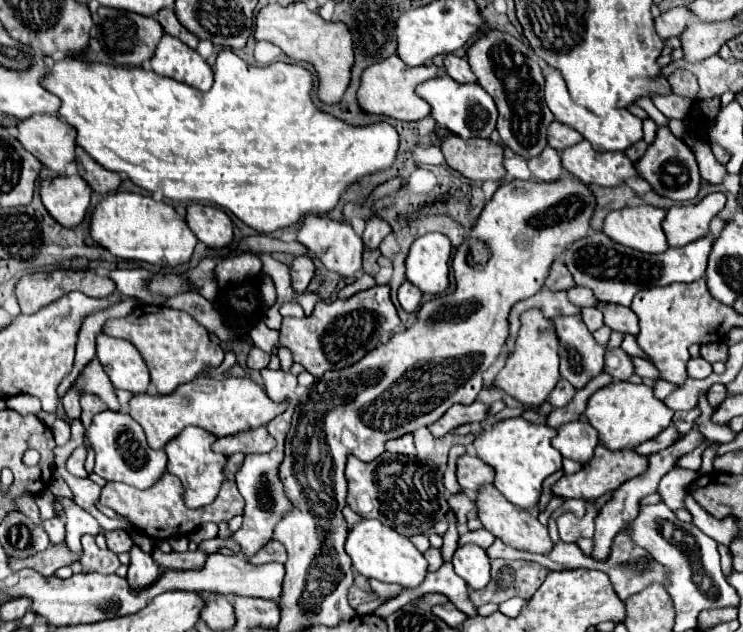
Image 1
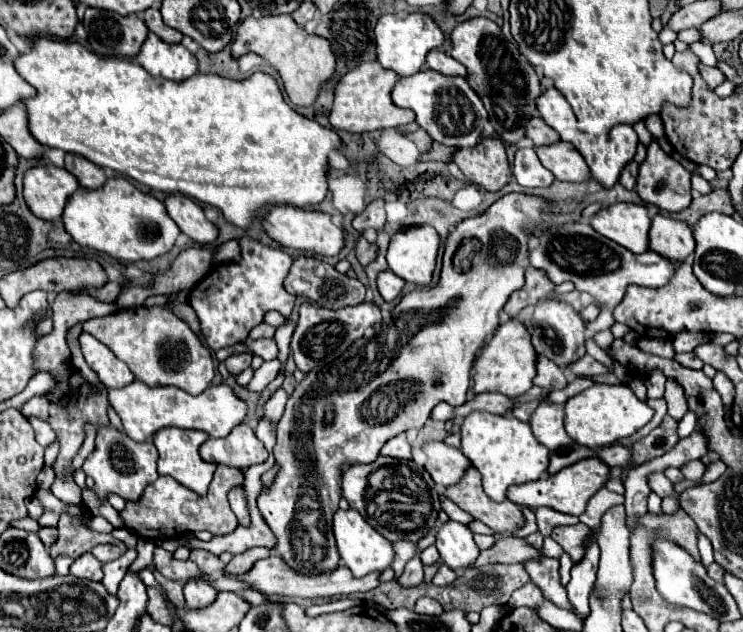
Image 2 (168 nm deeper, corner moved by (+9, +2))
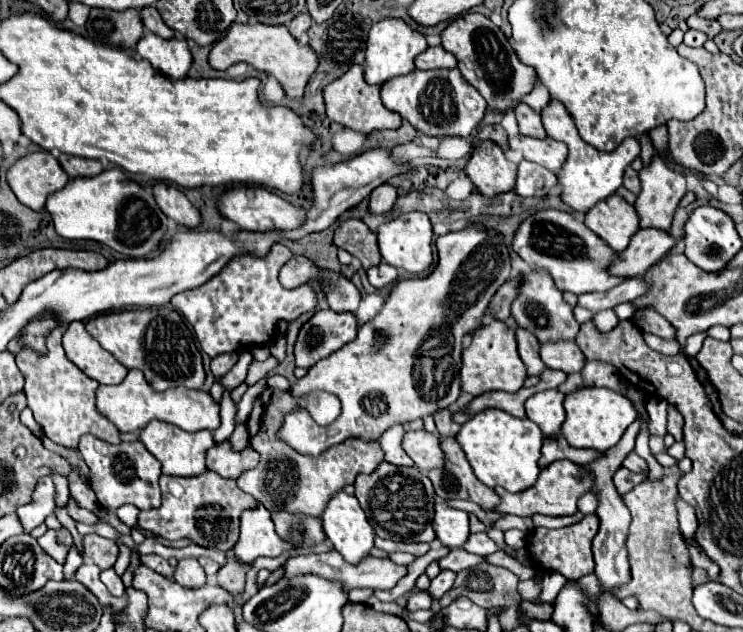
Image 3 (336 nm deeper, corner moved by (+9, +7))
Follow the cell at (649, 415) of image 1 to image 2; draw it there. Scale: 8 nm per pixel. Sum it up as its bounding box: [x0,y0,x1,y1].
[564,384,654,448]

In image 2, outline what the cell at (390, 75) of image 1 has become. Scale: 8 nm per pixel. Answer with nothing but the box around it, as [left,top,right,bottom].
[328,62,414,134]

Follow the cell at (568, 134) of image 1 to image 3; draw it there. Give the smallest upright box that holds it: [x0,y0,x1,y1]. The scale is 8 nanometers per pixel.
[514,103,546,139]

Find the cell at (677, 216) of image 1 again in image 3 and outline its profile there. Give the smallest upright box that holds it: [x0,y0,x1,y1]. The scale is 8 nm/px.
[612,229,676,277]

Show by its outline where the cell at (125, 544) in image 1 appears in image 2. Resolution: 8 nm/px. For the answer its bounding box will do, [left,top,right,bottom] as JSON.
[92,544,120,564]

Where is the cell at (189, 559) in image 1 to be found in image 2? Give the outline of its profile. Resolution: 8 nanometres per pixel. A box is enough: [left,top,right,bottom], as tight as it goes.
[190,550,226,574]

